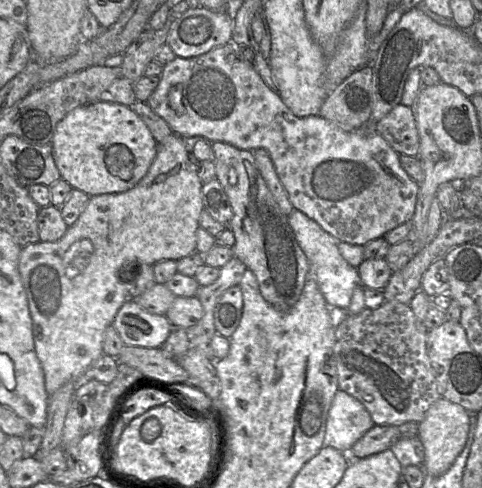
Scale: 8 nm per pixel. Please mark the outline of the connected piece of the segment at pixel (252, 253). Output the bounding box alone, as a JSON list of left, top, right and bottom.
[211,141,311,312]

